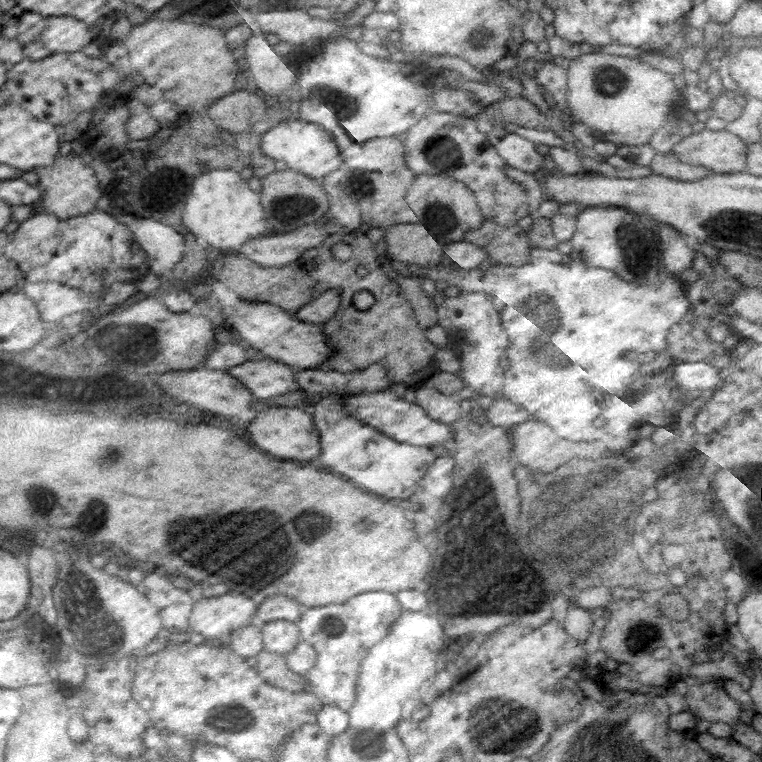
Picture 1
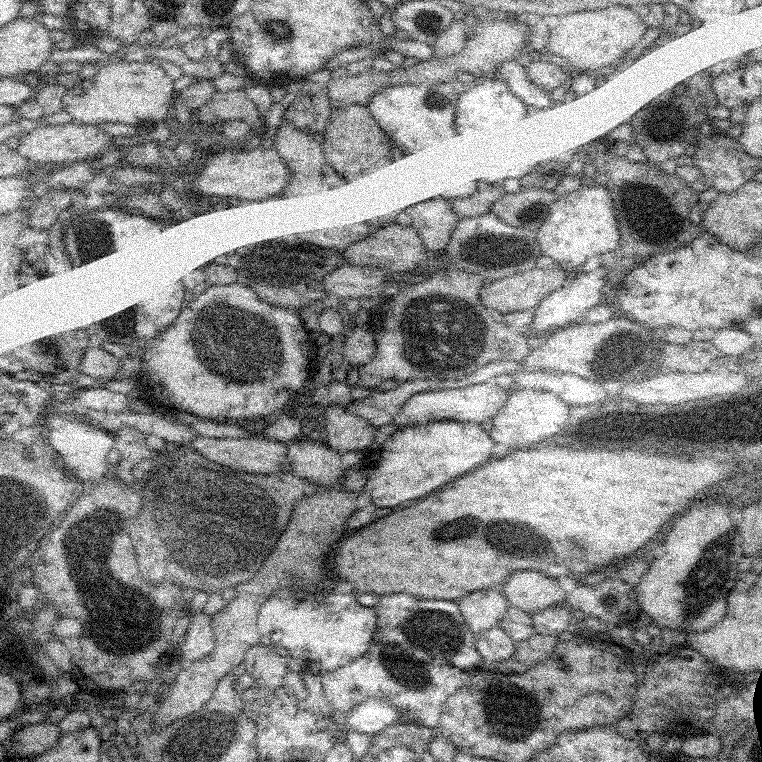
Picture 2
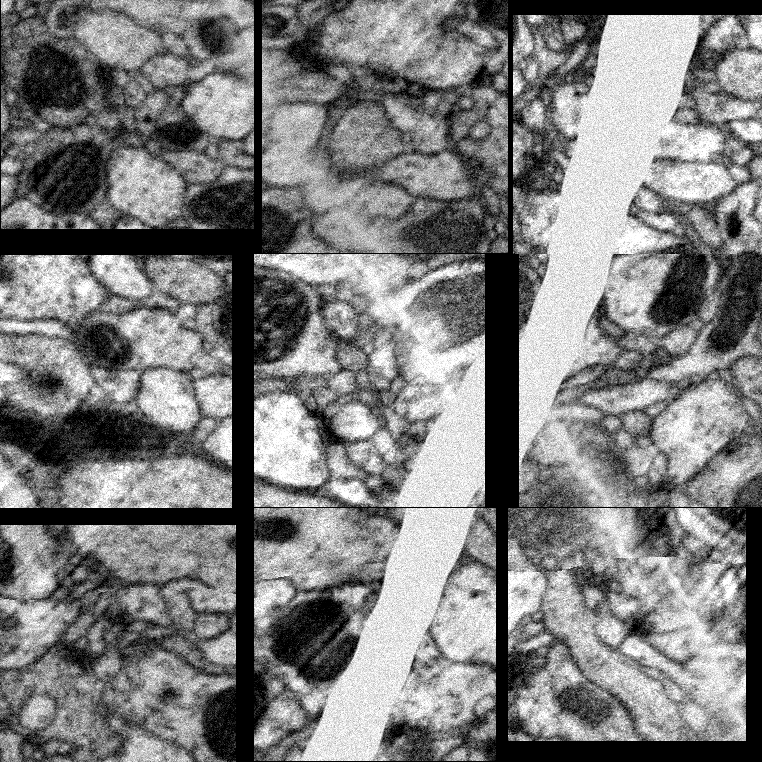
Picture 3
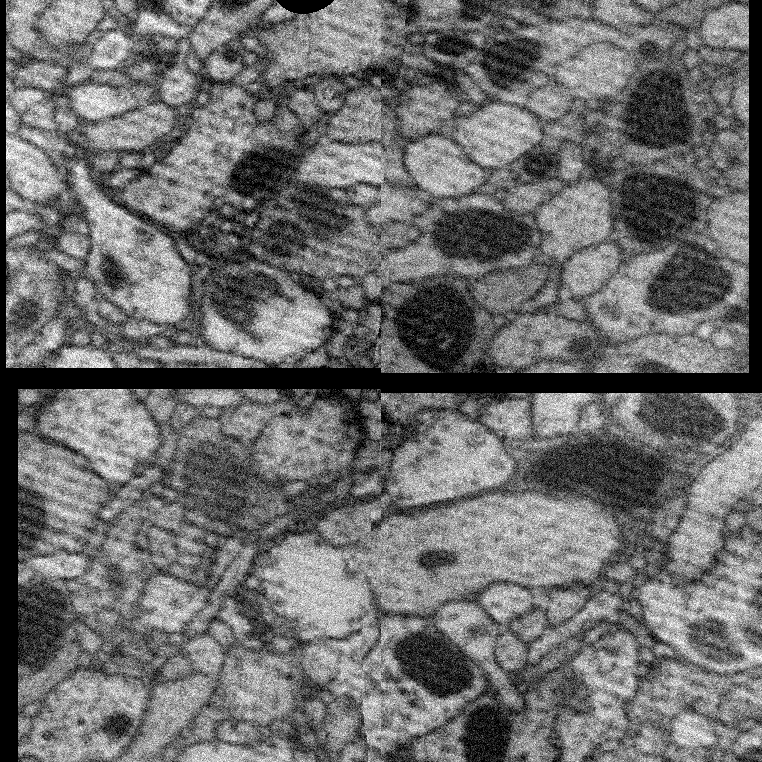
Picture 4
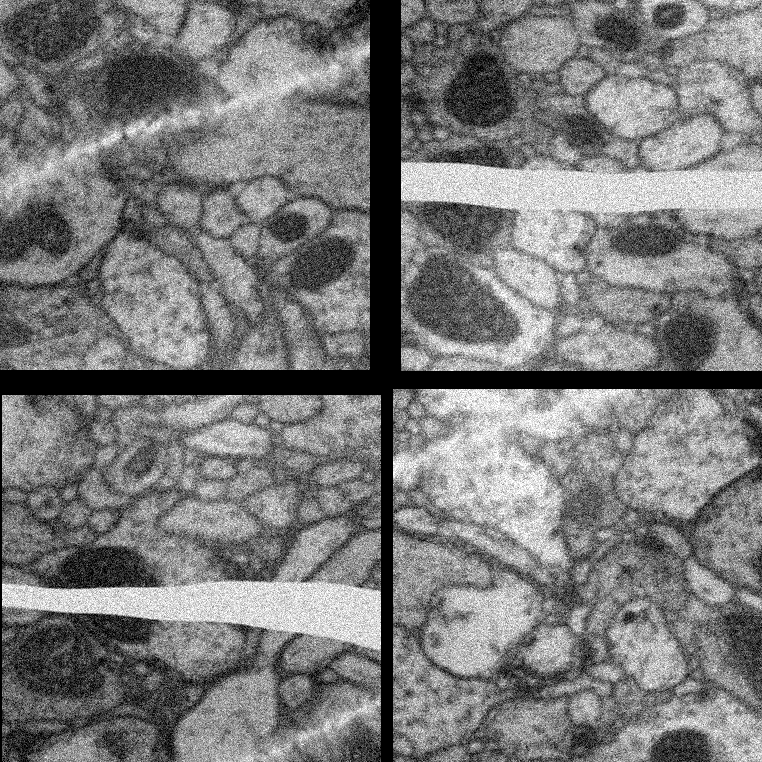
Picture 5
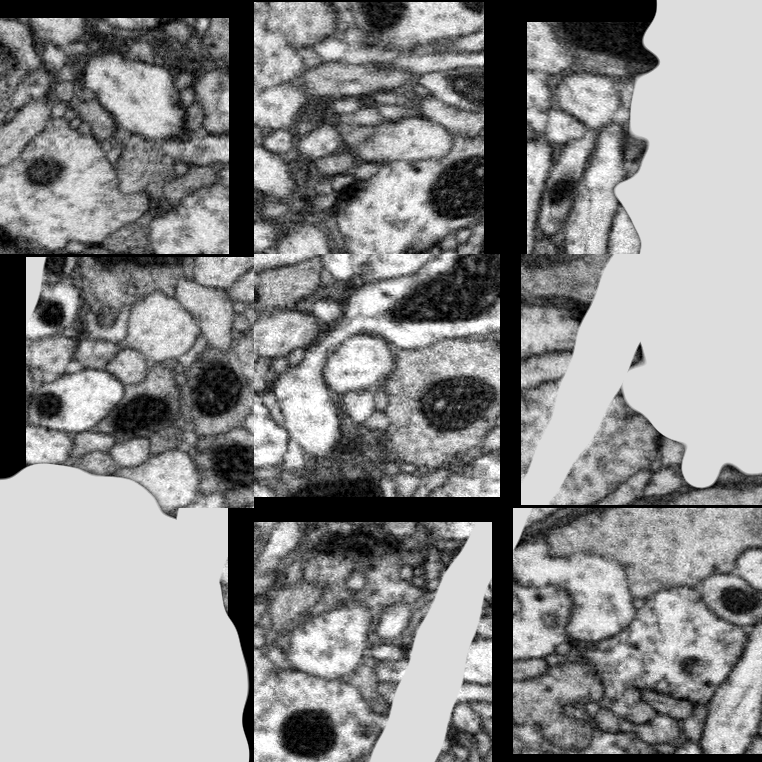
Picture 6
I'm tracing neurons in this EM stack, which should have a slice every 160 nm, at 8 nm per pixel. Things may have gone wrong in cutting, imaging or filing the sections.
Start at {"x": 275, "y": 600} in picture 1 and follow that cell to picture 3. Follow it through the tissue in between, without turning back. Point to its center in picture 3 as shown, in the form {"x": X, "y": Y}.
{"x": 266, "y": 599}

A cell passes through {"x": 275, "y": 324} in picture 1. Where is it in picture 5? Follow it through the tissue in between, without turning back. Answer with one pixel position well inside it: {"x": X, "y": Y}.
{"x": 537, "y": 282}

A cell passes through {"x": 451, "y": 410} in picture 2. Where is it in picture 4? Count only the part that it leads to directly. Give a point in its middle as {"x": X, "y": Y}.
{"x": 510, "y": 419}

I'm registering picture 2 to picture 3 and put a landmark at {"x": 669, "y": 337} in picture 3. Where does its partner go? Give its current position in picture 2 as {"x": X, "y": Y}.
{"x": 120, "y": 355}

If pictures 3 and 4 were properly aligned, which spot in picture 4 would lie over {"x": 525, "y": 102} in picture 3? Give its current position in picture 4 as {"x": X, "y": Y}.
{"x": 200, "y": 77}

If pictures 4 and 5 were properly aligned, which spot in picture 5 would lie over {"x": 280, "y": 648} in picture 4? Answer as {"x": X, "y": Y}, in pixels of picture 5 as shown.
{"x": 518, "y": 690}

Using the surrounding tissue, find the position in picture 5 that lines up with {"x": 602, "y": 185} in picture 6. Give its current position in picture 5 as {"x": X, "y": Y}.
{"x": 207, "y": 293}

